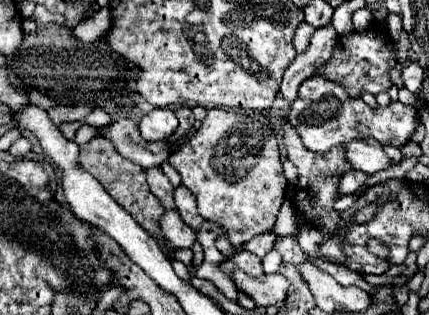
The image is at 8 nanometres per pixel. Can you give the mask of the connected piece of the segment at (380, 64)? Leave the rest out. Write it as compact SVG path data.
M375 22L365 32L355 30L345 36L339 36L331 60L325 62L321 68L317 68L315 76L323 76L331 82L341 84L351 98L361 98L363 92L377 96L379 92L387 92L393 86L389 72L391 72L391 68L395 68L395 64L397 64L397 56L391 50L389 32L383 24Z

